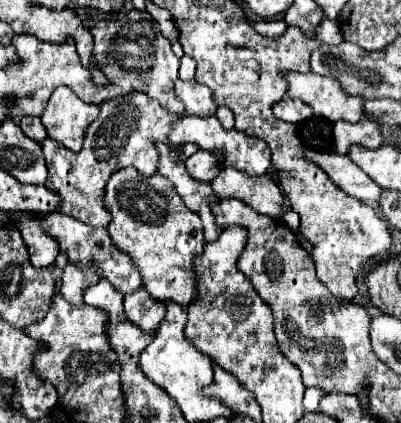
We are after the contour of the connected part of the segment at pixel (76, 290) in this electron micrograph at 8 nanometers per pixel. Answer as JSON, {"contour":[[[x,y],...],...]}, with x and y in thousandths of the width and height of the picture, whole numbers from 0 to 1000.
{"contour":[[[167,624],[157,638],[157,657],[152,657],[152,700],[162,700],[162,709],[172,709],[177,719],[207,719],[207,686],[222,671],[237,671],[252,652],[242,648],[242,638],[232,629],[222,634],[197,634],[187,624]]]}

